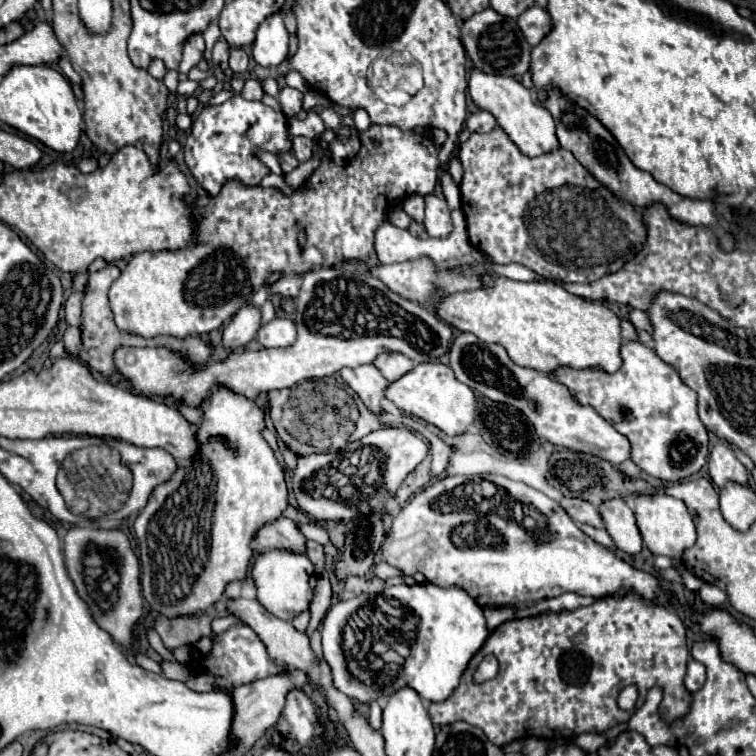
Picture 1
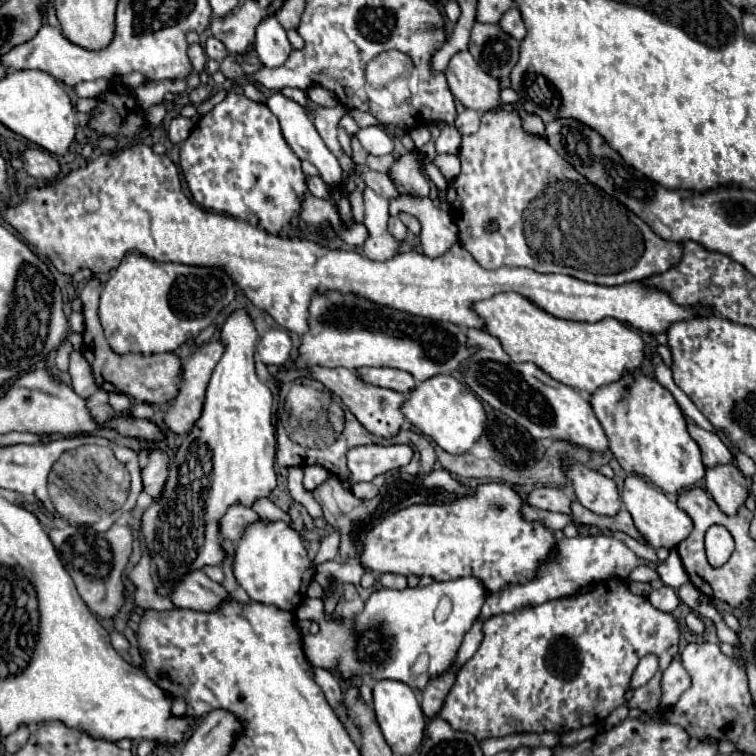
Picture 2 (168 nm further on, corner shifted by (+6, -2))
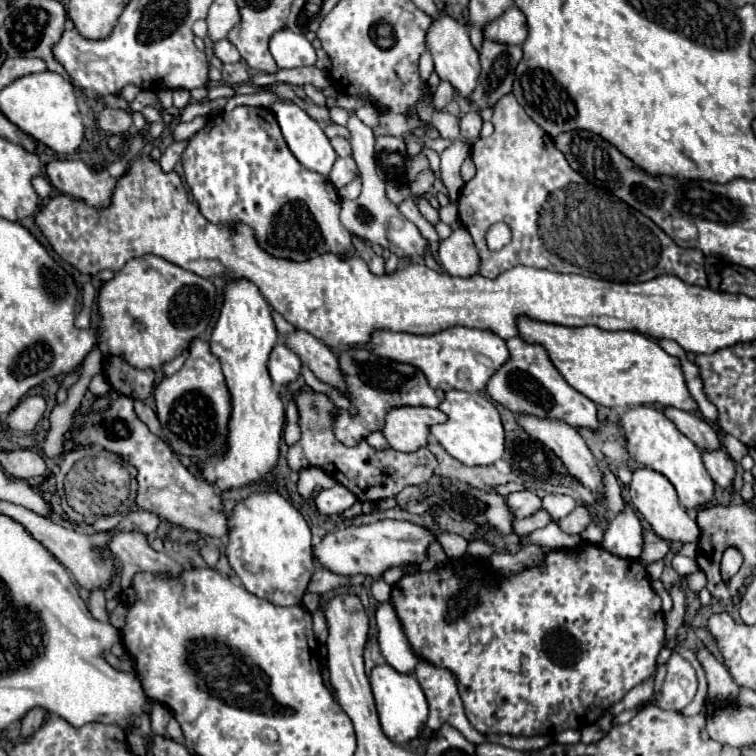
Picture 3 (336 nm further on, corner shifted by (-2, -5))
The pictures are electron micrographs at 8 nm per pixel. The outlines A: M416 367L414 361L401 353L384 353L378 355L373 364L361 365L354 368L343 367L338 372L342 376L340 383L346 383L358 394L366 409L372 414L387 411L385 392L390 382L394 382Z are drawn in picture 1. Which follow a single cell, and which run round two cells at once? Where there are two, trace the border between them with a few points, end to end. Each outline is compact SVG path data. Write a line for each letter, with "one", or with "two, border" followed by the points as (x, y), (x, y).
A: two, border (372, 364), (380, 373), (389, 382)

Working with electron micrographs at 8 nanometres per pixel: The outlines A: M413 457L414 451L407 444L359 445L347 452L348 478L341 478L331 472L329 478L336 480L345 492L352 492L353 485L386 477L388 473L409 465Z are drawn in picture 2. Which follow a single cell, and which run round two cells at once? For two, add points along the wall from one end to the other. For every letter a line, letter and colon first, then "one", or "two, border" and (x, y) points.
A: one

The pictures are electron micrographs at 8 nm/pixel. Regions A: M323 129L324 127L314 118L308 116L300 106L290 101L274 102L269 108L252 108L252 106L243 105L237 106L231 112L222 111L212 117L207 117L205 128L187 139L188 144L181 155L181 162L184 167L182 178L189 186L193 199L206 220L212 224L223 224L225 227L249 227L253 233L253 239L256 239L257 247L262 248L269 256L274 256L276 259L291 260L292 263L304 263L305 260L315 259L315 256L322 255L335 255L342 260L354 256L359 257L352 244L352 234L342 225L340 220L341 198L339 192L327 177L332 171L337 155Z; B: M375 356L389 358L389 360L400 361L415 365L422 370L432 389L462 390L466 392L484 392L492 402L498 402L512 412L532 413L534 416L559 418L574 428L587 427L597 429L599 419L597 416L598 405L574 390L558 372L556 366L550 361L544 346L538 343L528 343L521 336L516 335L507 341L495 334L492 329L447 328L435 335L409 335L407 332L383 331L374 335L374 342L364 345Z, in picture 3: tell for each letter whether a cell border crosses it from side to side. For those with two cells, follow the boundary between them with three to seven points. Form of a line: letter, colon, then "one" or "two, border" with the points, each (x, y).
A: two, border (269, 108), (269, 111), (275, 117), (281, 136), (289, 151), (305, 167), (326, 177)
B: two, border (507, 341), (506, 345), (510, 352), (510, 358), (487, 382), (484, 391)

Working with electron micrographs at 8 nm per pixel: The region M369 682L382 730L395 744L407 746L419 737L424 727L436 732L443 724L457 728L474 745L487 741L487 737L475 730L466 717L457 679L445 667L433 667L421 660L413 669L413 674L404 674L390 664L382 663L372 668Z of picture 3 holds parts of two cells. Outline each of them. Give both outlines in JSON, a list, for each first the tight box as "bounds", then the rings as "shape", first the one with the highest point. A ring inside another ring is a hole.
[{"bounds":[413,660,487,745],"shape":[[[421,660],[415,666],[415,669],[413,669],[413,675],[415,675],[415,678],[420,683],[429,706],[429,714],[426,722],[427,728],[431,728],[433,732],[436,732],[443,724],[450,724],[450,726],[457,728],[474,745],[487,741],[487,737],[475,730],[466,717],[457,687],[457,679],[453,676],[452,672],[445,669],[445,667],[433,667],[432,664]]]},{"bounds":[369,663,429,746],"shape":[[[388,663],[378,664],[372,668],[369,676],[370,687],[374,695],[378,718],[388,739],[395,744],[407,746],[426,727],[429,706],[420,683],[413,674],[397,672]]]}]

